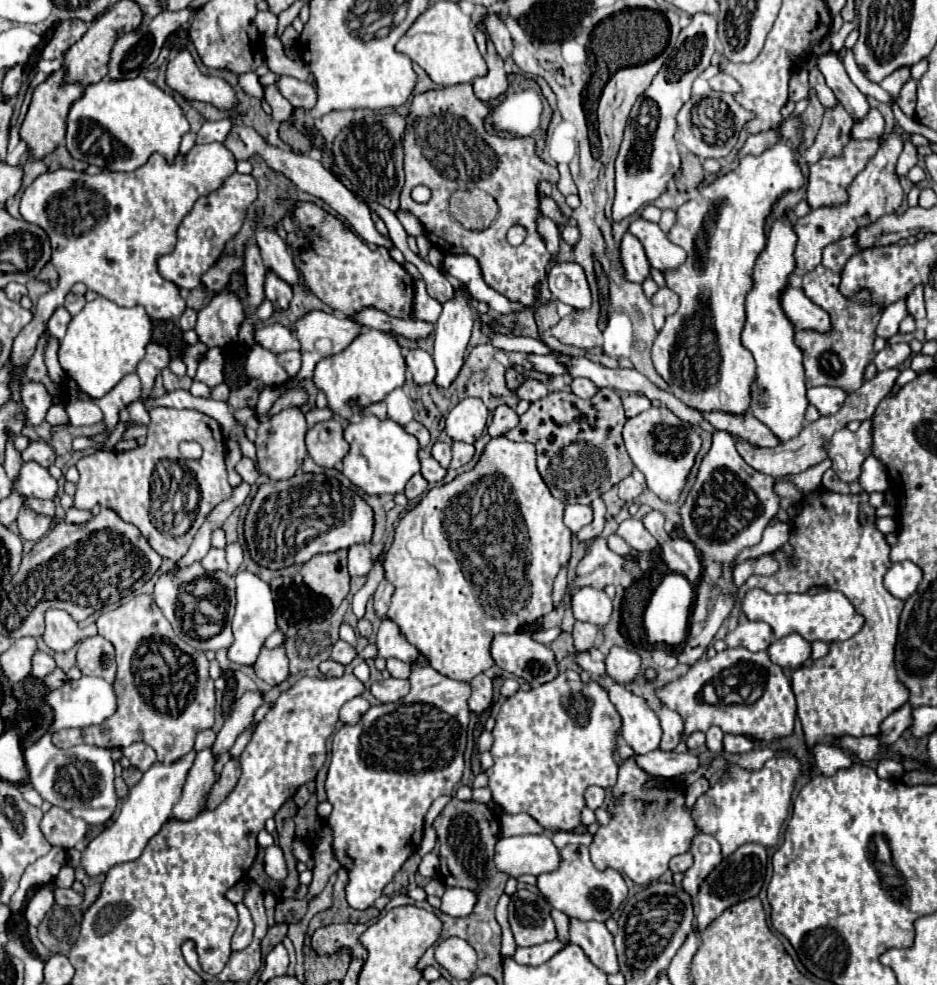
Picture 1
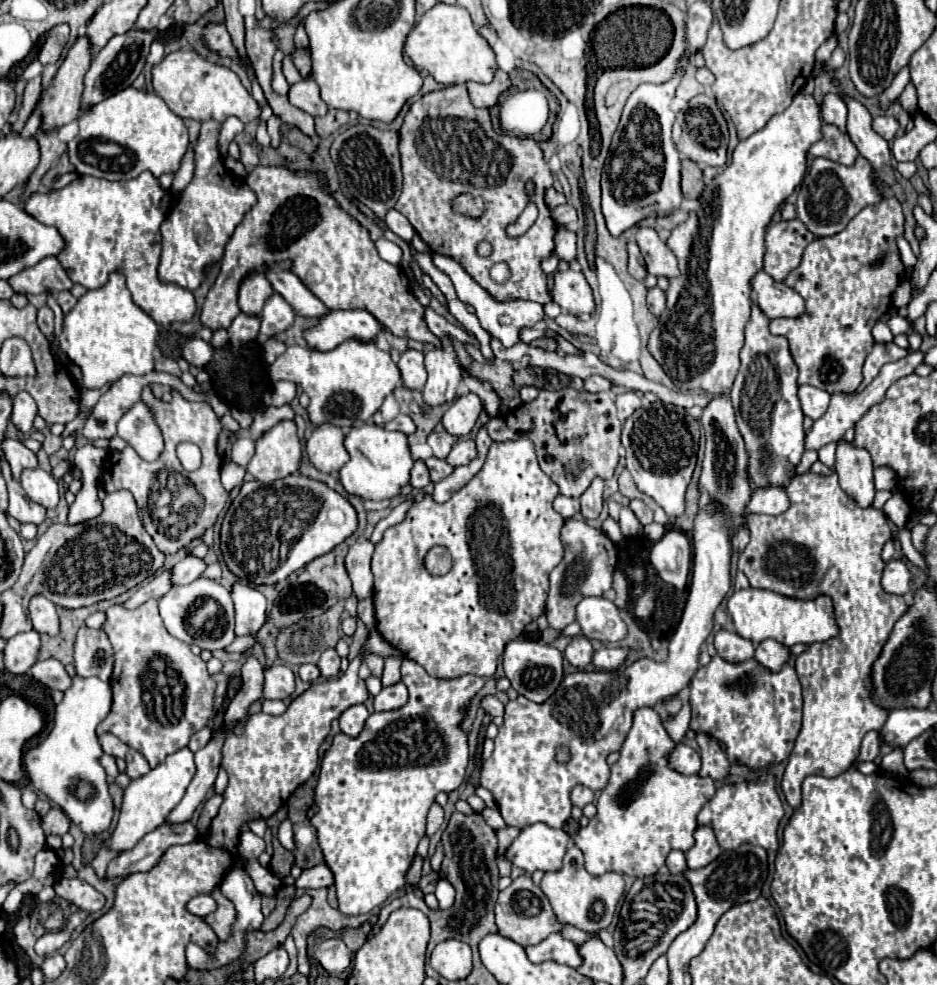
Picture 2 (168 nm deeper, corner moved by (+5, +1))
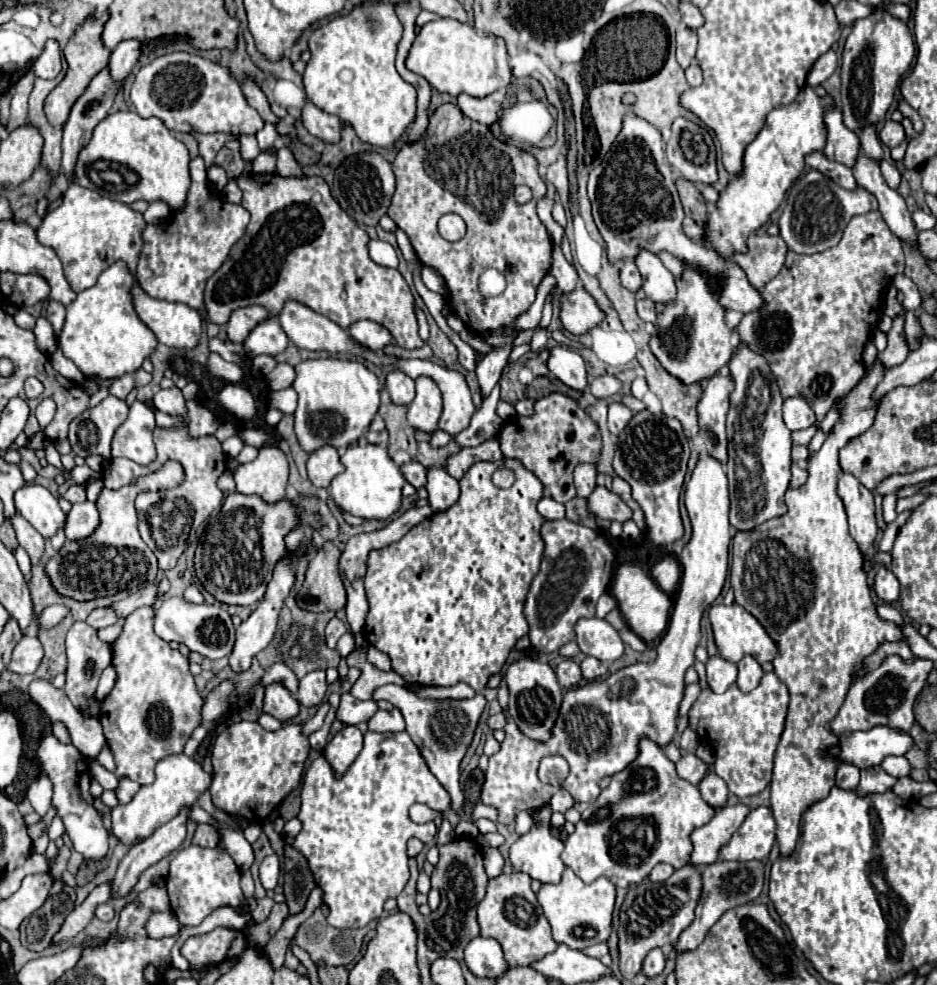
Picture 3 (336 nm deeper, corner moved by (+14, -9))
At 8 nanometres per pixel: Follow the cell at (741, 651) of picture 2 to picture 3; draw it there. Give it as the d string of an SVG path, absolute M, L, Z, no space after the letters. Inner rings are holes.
M721 656L709 658L707 666L707 686L715 692L721 694L725 692L731 684L737 680L737 666L731 662L725 662Z

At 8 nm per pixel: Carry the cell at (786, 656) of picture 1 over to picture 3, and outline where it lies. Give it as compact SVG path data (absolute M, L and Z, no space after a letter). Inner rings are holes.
M743 656L739 660L739 664L737 664L737 670L739 670L739 674L737 674L737 682L735 684L739 686L739 690L751 692L751 690L755 690L759 686L763 670L761 670L759 662L753 656Z

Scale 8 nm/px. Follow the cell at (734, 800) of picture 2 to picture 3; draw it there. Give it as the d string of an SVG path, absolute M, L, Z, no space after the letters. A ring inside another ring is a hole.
M761 806L749 812L741 824L741 832L735 832L727 846L719 850L719 860L765 860L775 844L775 820L769 808Z

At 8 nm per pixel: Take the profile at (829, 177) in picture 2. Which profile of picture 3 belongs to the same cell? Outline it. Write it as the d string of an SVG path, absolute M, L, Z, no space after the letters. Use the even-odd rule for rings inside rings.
M811 170L791 186L787 194L787 204L779 218L779 234L789 250L797 254L817 254L831 246L837 246L851 216L871 210L877 210L877 198L873 198L873 194L869 194L865 188L849 192L837 186L825 174Z

